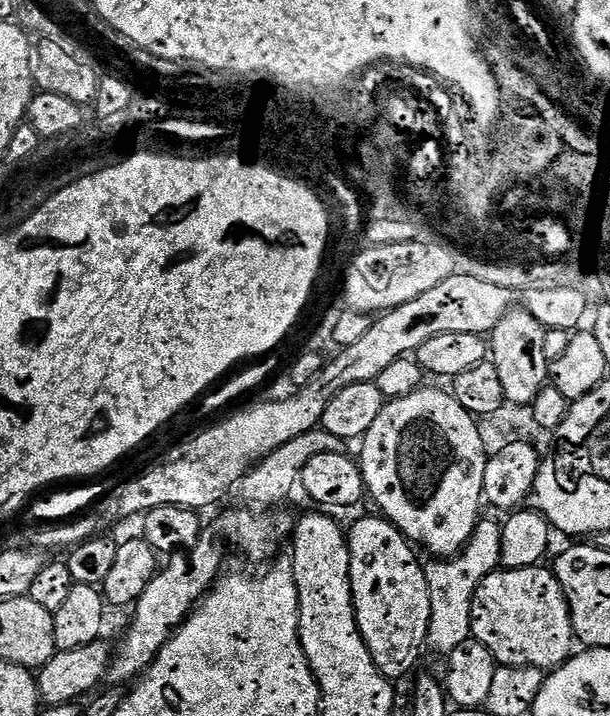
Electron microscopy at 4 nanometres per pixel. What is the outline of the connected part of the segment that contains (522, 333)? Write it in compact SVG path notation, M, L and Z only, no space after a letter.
M516 306L509 310L490 333L490 362L498 370L504 399L510 404L528 406L533 403L550 380L550 362L544 353L545 327Z

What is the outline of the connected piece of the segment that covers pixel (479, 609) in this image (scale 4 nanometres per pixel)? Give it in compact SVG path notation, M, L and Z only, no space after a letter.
M551 567L504 568L491 572L478 586L472 599L472 636L490 650L497 665L506 668L539 668L551 670L560 667L573 655L574 625L568 611L568 598Z

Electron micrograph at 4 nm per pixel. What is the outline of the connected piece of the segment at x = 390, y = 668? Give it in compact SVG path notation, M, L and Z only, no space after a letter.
M383 515L364 516L347 529L348 549L350 550L350 586L352 604L356 608L356 621L362 638L374 658L374 666L382 675L389 678L404 676L416 664L420 656L420 647L425 647L430 626L430 590L426 586L426 574L422 560L416 557L413 547L402 533Z

